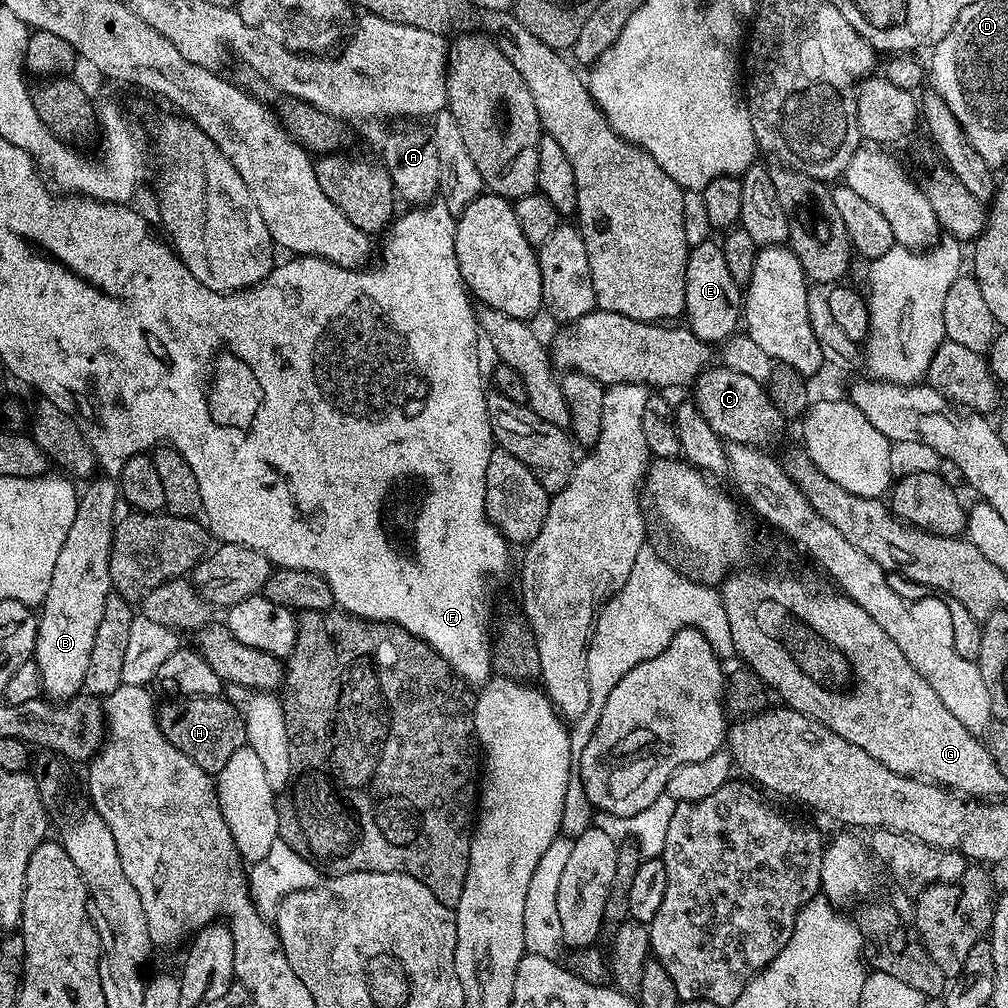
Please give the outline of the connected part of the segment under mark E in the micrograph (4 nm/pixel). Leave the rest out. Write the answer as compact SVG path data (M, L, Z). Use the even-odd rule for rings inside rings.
M709 238L688 249L684 316L686 327L710 346L719 345L741 327L742 288L730 275L730 270L726 267L726 254L717 241L715 244L715 239Z

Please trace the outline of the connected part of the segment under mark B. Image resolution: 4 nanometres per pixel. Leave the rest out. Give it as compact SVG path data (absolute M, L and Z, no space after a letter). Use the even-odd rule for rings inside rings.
M111 475L101 477L101 480L93 479L93 484L79 493L77 512L70 530L66 530L66 542L58 550L58 562L54 562L50 590L46 590L46 598L38 608L34 659L40 671L43 695L50 701L68 701L83 689L90 649L102 622L104 604L113 591L108 571L112 529L118 516L118 484Z

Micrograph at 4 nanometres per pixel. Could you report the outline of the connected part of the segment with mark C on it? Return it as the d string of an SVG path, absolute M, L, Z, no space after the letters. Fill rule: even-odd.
M709 366L696 377L694 389L696 408L710 422L710 426L721 436L721 439L734 444L751 444L768 446L780 436L786 427L784 416L768 397L765 385L754 382L746 374L738 374L738 370L730 370L723 366Z

